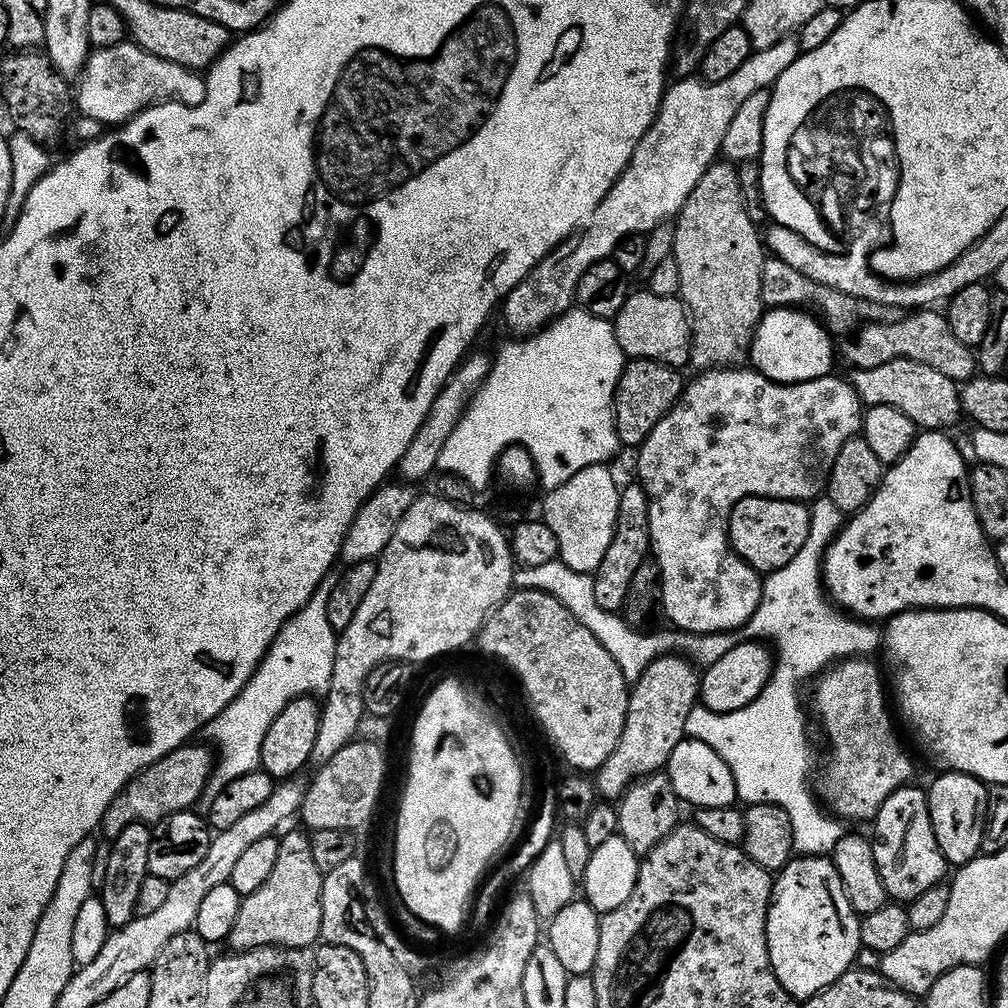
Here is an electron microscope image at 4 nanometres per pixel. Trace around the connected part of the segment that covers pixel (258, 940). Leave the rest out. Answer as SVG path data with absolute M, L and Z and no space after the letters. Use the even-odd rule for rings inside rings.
M292 830L281 835L276 862L268 878L260 880L252 893L240 901L238 918L232 927L230 944L237 953L249 952L252 948L277 946L307 949L319 941L321 930L321 882L319 871L309 850L309 837L303 831Z

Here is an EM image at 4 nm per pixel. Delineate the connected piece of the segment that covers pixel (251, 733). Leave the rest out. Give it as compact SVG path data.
M331 575L324 576L316 592L294 615L283 624L272 644L260 659L260 665L242 690L212 721L204 725L202 732L214 749L212 773L199 803L208 806L232 779L257 771L260 765L262 742L270 724L292 699L300 696L324 694L330 682L331 667L338 632L332 628L326 616L327 598L334 585Z

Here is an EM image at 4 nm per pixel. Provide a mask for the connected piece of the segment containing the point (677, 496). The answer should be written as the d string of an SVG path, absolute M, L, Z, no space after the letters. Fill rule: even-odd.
M733 366L730 368L709 368L696 374L693 380L689 379L684 385L676 404L665 416L650 430L650 434L639 444L636 456L636 472L638 482L648 495L648 529L650 530L650 556L660 568L660 604L662 612L668 615L673 629L681 632L730 632L738 630L747 622L760 601L764 589L761 573L754 569L732 549L728 543L728 516L732 508L742 498L747 496L771 496L773 498L799 498L811 502L825 491L828 475L834 466L834 458L838 458L838 450L842 450L842 442L857 435L861 431L862 421L866 411L865 405L860 403L860 395L856 387L847 379L837 374L819 376L806 382L797 384L783 384L777 380L766 378L751 366Z

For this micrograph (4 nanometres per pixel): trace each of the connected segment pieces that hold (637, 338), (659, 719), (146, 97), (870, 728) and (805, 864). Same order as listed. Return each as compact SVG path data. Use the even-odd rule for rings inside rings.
M649 290L629 291L614 317L612 329L625 357L657 360L678 369L689 363L692 355L692 321L684 301L676 296L663 296Z
M669 654L650 661L646 670L631 685L626 720L618 738L618 746L594 773L595 791L605 801L619 801L635 780L665 767L674 746L685 737L686 714L697 707L699 694L700 672L687 656ZM615 768L620 780L612 776Z
M121 42L109 48L92 48L84 69L80 71L78 83L80 85L74 88L74 104L79 115L97 119L105 126L119 126L151 104L164 104L167 100L201 104L208 89L205 77L199 71L166 62L166 58L158 58L158 54L150 54L131 42Z
M849 658L825 668L819 673L816 682L816 689L812 692L812 708L828 735L828 744L832 749L828 752L828 761L825 762L820 777L815 777L815 795L822 801L823 807L841 821L871 822L876 819L876 811L882 802L886 802L894 790L905 787L912 776L912 760L908 757L907 750L900 745L900 736L892 725L892 716L884 701L885 677L879 667L868 668L866 658Z
M796 854L775 873L772 903L766 918L766 938L772 973L800 1002L833 984L857 963L856 951L862 948L860 916L850 906L831 855Z

